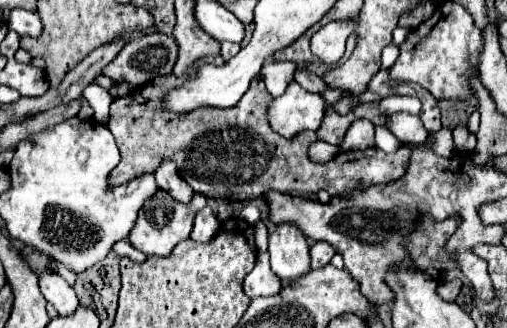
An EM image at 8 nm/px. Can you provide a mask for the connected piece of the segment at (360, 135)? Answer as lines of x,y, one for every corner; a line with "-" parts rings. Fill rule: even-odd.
354,121
343,139
341,151
363,151
375,145
375,125
371,121

